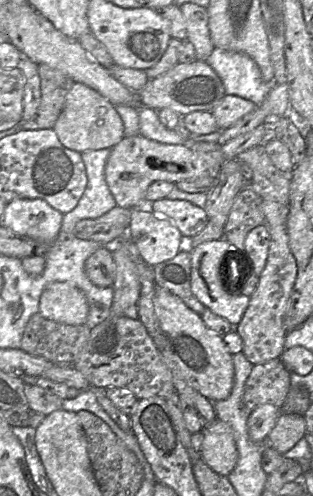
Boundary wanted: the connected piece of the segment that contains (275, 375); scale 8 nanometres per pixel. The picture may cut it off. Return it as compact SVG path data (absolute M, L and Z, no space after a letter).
M280 359L254 365L245 384L243 405L250 413L264 404L280 408L290 387L290 373Z

